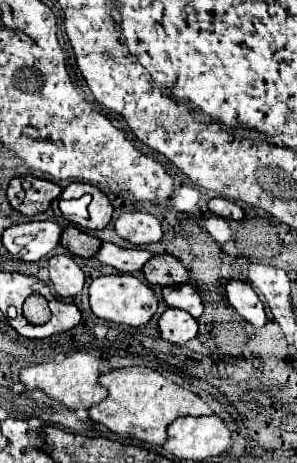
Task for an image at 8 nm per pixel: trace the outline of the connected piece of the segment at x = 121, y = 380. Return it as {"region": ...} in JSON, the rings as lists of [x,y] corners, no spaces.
{"region":[[[131,366],[107,372],[99,378],[99,384],[103,384],[109,390],[109,396],[103,402],[89,408],[89,416],[97,424],[109,428],[113,434],[125,440],[163,446],[163,442],[167,440],[167,426],[175,418],[213,414],[213,410],[201,396],[167,380],[165,376],[159,376],[157,370],[147,366]]]}

